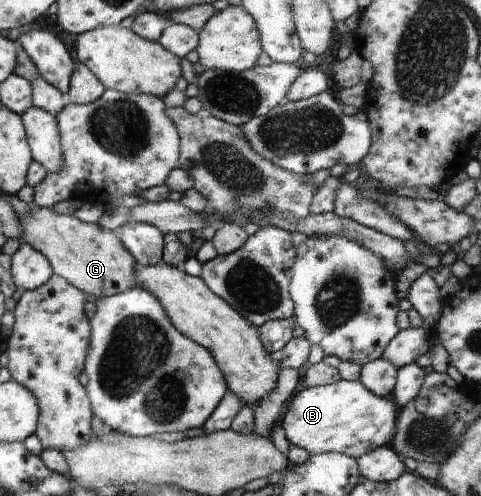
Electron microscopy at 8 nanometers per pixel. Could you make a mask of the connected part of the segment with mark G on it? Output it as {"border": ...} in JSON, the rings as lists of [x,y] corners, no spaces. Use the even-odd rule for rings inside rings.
{"border":[[[29,203],[30,213],[19,217],[21,243],[42,252],[53,266],[53,273],[69,280],[74,287],[92,297],[103,298],[122,293],[136,283],[136,260],[124,241],[112,230],[97,223],[79,220],[72,214],[60,214],[47,207]]]}

